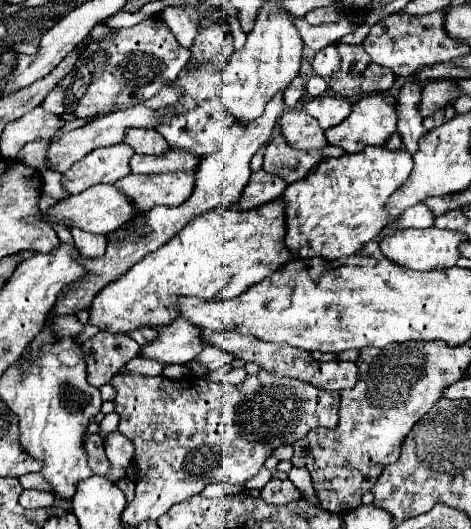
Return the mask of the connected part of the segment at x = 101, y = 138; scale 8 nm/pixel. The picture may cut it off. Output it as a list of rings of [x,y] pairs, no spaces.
[[[140,103],[140,105],[136,105],[136,107],[130,107],[130,109],[124,109],[124,111],[114,111],[114,113],[106,115],[106,117],[100,117],[100,119],[96,119],[96,121],[90,121],[90,123],[86,123],[86,125],[80,127],[80,129],[62,133],[60,137],[52,139],[52,143],[48,145],[48,151],[46,151],[48,167],[50,167],[52,171],[66,173],[78,159],[86,157],[90,151],[94,151],[94,149],[98,149],[98,147],[110,147],[110,145],[122,143],[122,139],[124,139],[124,135],[126,135],[126,129],[130,129],[130,127],[154,129],[154,127],[156,127],[156,119],[160,117],[160,111],[162,111],[162,109],[148,109],[148,107],[144,107],[144,105]]]

